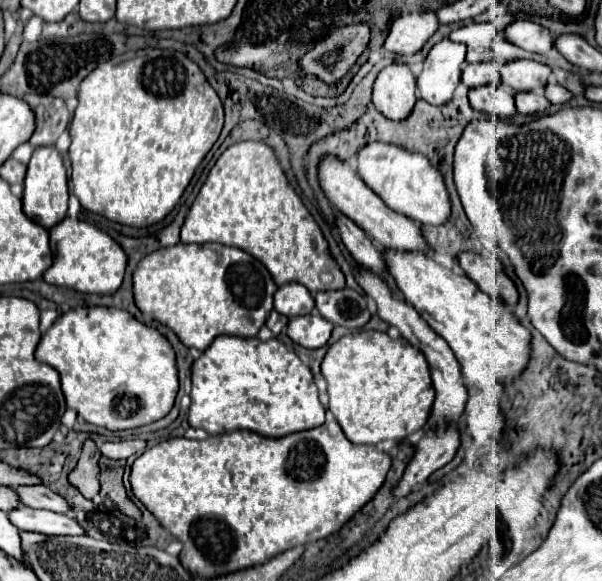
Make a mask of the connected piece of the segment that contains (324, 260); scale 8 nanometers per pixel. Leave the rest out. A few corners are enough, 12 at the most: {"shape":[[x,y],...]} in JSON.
{"shape":[[235,143],[181,227],[277,285],[345,287],[273,149]]}

